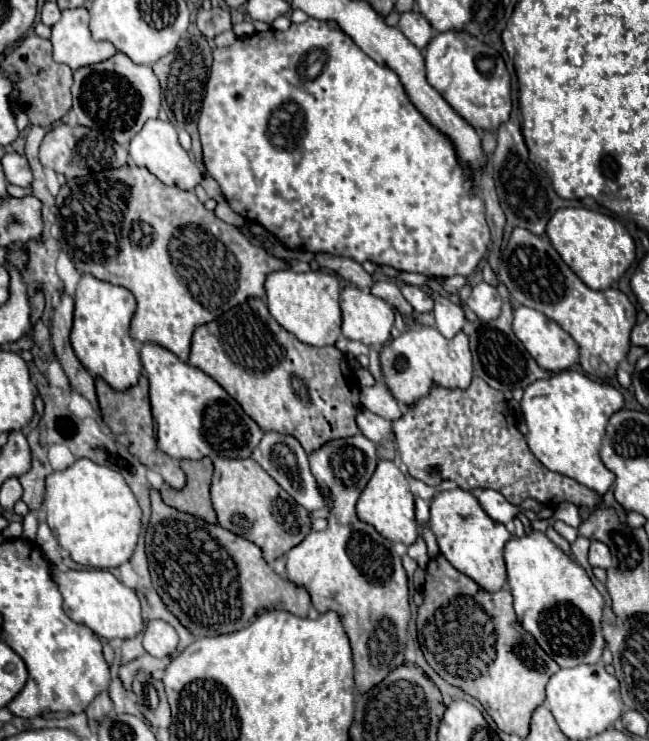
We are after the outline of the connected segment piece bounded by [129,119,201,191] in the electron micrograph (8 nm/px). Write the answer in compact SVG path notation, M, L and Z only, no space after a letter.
M149 119L143 125L141 133L137 133L133 137L133 141L129 141L129 155L131 155L131 159L139 167L147 167L165 185L175 185L179 189L191 191L195 185L201 183L201 173L199 173L197 165L189 159L187 151L179 145L179 141L177 141L177 129L169 121Z

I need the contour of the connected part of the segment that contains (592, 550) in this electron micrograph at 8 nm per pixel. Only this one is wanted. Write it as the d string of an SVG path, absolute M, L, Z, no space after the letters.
M591 541L591 547L589 547L589 563L591 563L591 567L609 569L609 565L611 565L609 547L605 543L601 543L601 541Z

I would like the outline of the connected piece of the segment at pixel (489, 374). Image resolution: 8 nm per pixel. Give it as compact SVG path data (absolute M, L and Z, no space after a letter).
M499 283L497 291L503 297L503 313L501 317L493 319L493 321L481 321L477 319L475 323L465 327L465 333L469 335L469 345L471 345L471 355L473 355L473 371L475 375L479 375L483 381L487 381L493 389L505 391L505 387L509 391L513 389L525 389L529 383L537 381L537 379L545 379L549 377L547 371L543 371L533 357L527 353L527 349L521 345L521 341L515 337L513 329L511 329L511 321L513 321L513 309L509 303L509 293L505 289L505 285Z

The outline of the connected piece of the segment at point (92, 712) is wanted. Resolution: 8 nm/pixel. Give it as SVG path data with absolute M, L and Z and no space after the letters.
M99 693L99 695L95 697L95 701L85 709L87 717L89 717L89 719L95 719L95 721L107 717L111 711L113 711L113 703L111 703L111 699L109 699L107 693Z

